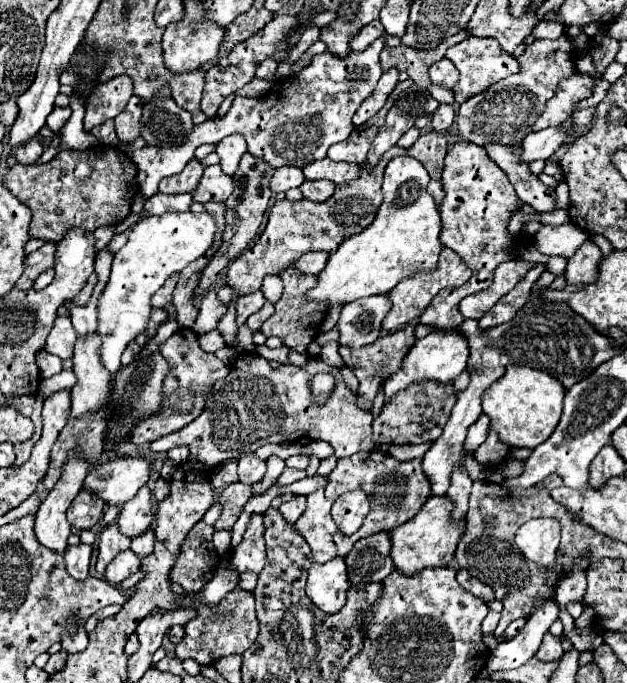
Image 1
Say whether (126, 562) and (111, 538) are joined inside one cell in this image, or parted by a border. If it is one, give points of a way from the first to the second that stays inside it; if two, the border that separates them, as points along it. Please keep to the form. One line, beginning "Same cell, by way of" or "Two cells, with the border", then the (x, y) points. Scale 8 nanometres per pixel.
Two cells, with the border (103, 577), (110, 561), (118, 553), (130, 548)

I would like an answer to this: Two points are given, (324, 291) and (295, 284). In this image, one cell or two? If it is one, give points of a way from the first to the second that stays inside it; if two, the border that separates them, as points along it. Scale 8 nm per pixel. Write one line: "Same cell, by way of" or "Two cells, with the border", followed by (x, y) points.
Two cells, with the border (317, 275), (316, 286), (313, 289), (310, 289), (305, 294), (305, 296), (310, 301), (315, 301), (316, 303), (321, 304), (325, 303), (329, 308)

